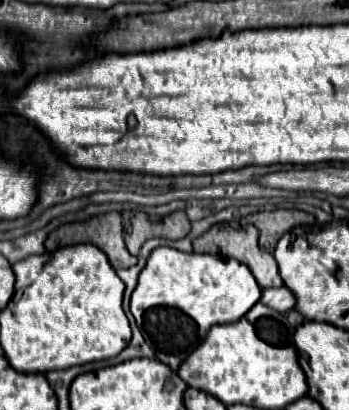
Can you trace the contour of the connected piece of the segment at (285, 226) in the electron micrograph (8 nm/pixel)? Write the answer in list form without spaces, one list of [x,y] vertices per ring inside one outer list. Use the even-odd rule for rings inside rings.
[[[276,209],[276,211],[264,211],[264,213],[252,213],[242,217],[242,225],[252,223],[260,231],[260,247],[264,251],[274,251],[278,239],[290,231],[296,225],[314,225],[316,219],[314,215],[306,211],[296,211],[296,209]]]

